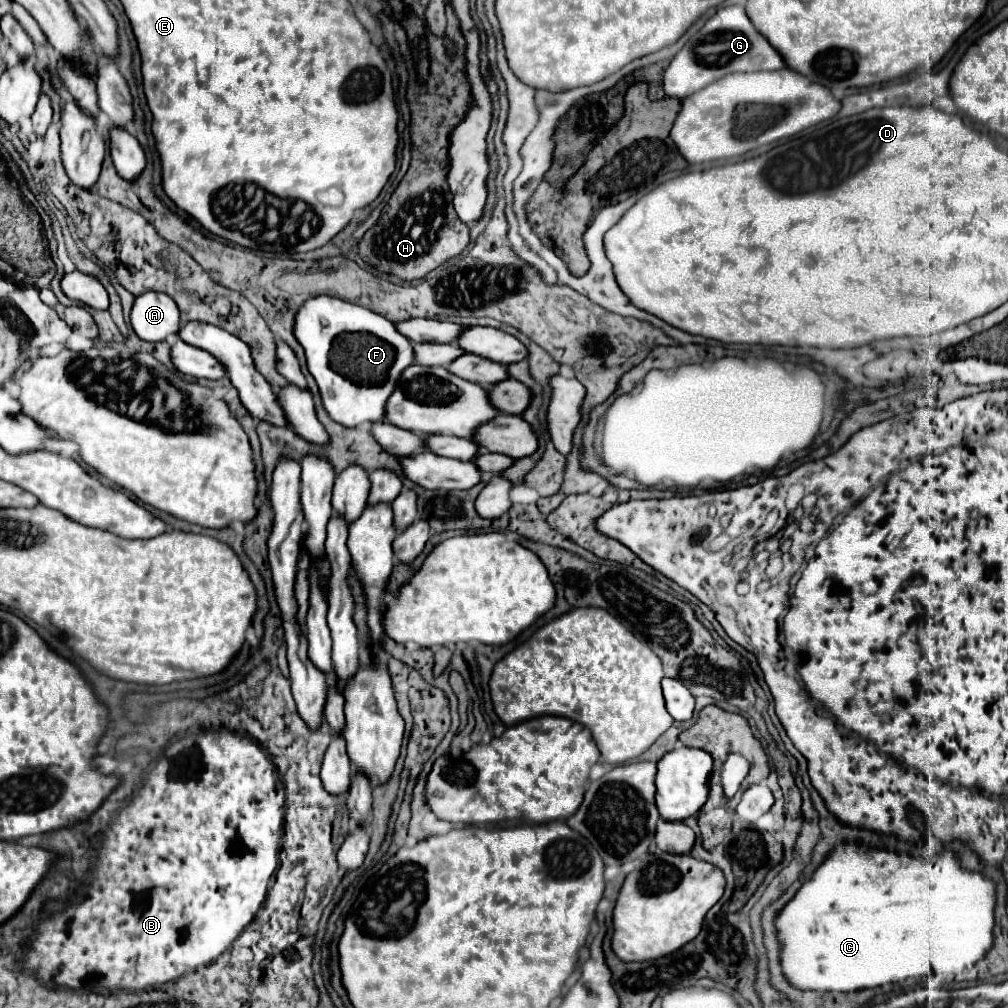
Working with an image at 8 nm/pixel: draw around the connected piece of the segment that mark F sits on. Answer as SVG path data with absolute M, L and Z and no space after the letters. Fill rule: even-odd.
M317 295L299 307L293 333L305 351L309 373L319 385L331 419L345 427L383 419L385 401L393 393L397 377L413 363L411 341L401 337L391 321L339 297Z

